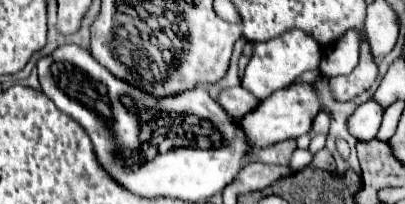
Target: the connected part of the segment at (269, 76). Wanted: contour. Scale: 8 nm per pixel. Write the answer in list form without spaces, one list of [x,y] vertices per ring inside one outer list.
[[[292,29],[266,43],[252,43],[252,59],[246,65],[246,71],[242,77],[242,87],[246,91],[250,91],[258,101],[268,99],[274,91],[288,87],[304,71],[318,69],[320,59],[322,59],[322,53],[320,53],[318,43],[298,29]]]

